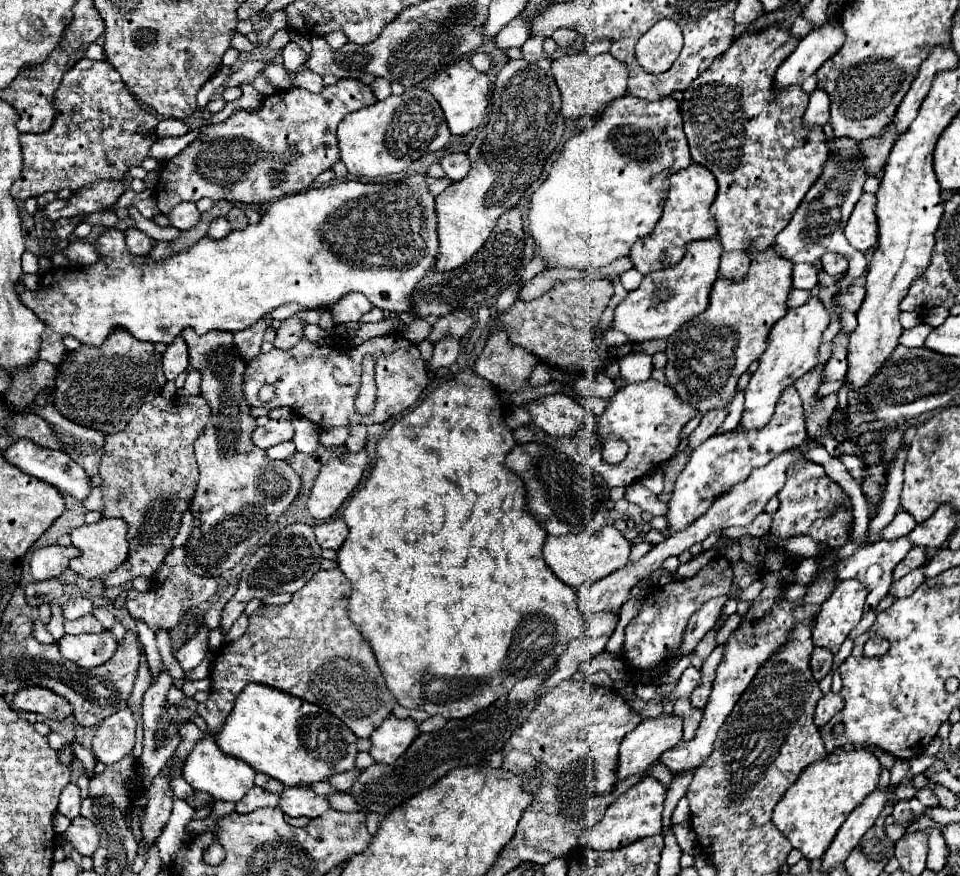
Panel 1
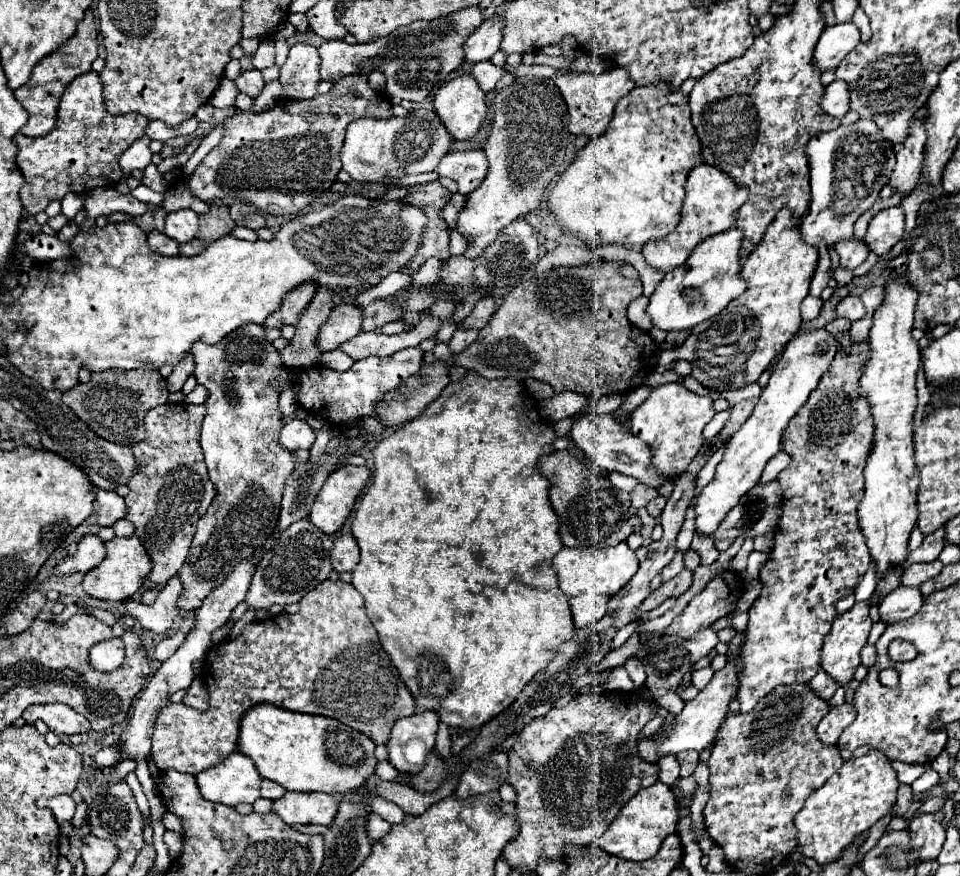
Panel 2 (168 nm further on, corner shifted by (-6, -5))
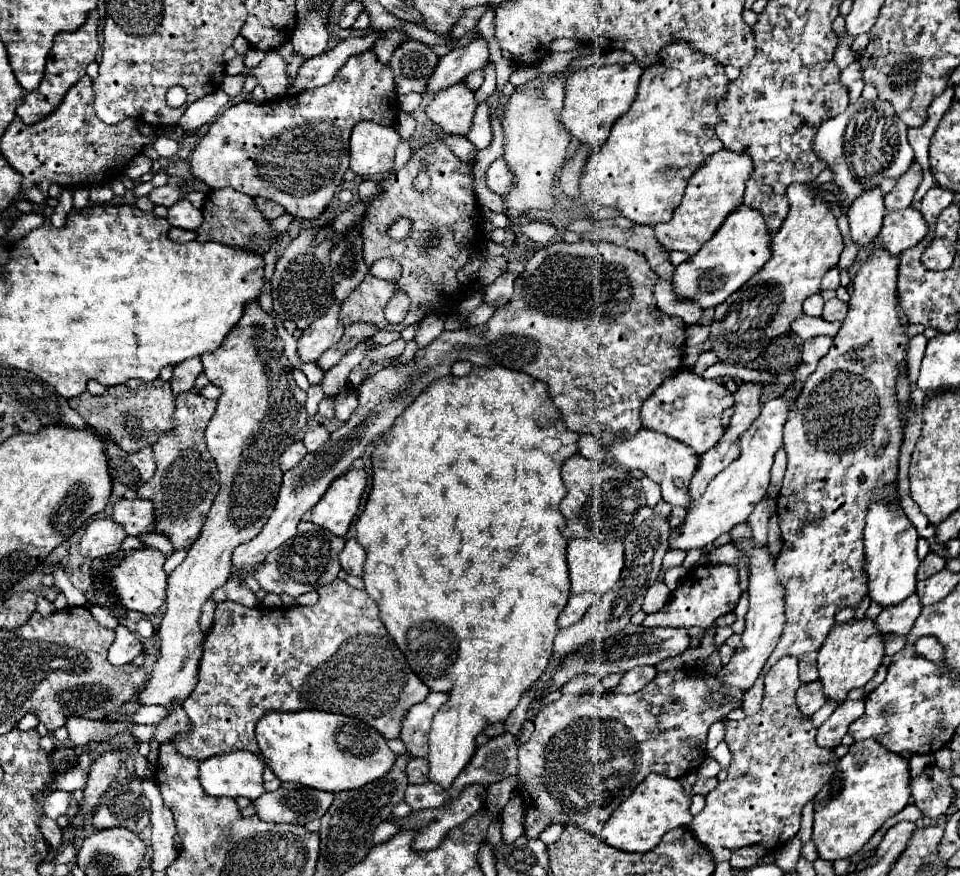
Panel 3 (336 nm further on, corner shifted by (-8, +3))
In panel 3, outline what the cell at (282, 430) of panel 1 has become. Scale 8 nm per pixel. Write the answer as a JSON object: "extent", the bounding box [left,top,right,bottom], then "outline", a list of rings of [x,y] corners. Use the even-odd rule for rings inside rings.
{"extent":[302,425,328,451],"outline":[[[310,425],[306,431],[304,431],[304,435],[302,435],[302,443],[306,445],[306,449],[308,451],[316,451],[320,445],[324,445],[326,443],[326,439],[328,439],[328,431],[322,427],[322,425]]]}

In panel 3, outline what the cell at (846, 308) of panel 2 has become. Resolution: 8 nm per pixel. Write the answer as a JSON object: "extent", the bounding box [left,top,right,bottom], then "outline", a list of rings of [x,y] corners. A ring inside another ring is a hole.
{"extent":[822,297,848,321],"outline":[[[834,297],[834,299],[826,301],[822,319],[826,319],[826,321],[844,321],[846,313],[848,313],[848,305],[844,301],[840,301],[840,299]]]}

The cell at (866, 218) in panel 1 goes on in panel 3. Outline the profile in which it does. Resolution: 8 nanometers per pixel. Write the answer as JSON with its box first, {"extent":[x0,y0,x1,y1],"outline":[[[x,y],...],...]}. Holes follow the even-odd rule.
{"extent":[880,209,928,255],"outline":[[[898,209],[888,211],[884,215],[884,225],[880,229],[880,241],[886,251],[892,255],[898,255],[900,251],[906,251],[914,247],[924,235],[928,227],[916,209]]]}

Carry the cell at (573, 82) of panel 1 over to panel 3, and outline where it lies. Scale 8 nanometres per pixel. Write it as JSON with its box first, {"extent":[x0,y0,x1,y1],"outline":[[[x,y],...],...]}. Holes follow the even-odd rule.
{"extent":[562,63,642,149],"outline":[[[638,63],[630,65],[602,65],[602,67],[586,67],[574,71],[566,81],[566,101],[562,109],[562,125],[574,135],[578,141],[588,143],[592,149],[600,147],[604,139],[608,139],[610,129],[616,117],[624,115],[636,97],[638,81],[642,75],[642,67]]]}

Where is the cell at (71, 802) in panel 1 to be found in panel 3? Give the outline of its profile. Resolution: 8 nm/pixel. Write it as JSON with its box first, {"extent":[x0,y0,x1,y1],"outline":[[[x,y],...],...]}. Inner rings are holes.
{"extent":[44,791,72,819],"outline":[[[54,791],[44,801],[44,813],[50,819],[58,819],[60,815],[66,815],[68,813],[68,807],[70,807],[70,799],[72,799],[70,793],[66,793],[66,791]]]}

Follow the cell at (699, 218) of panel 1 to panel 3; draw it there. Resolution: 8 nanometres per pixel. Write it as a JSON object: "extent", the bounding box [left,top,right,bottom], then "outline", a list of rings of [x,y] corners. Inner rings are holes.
{"extent":[654,151,754,255],"outline":[[[718,151],[716,155],[710,155],[688,179],[686,193],[682,197],[682,203],[674,211],[672,219],[668,223],[656,225],[654,233],[658,243],[666,251],[684,251],[688,255],[694,255],[702,243],[714,235],[720,225],[726,221],[726,217],[742,205],[742,195],[744,195],[744,183],[750,179],[754,167],[752,159],[748,155],[732,153],[732,151]]]}

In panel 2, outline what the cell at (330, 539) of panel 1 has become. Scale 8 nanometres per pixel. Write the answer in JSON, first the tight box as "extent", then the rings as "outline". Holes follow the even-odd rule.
{"extent":[330,535,360,573],"outline":[[[352,535],[336,537],[330,559],[332,559],[332,567],[334,567],[338,573],[342,573],[342,571],[352,573],[354,567],[358,565],[358,559],[360,559],[360,549],[358,549],[356,539],[354,539]]]}

